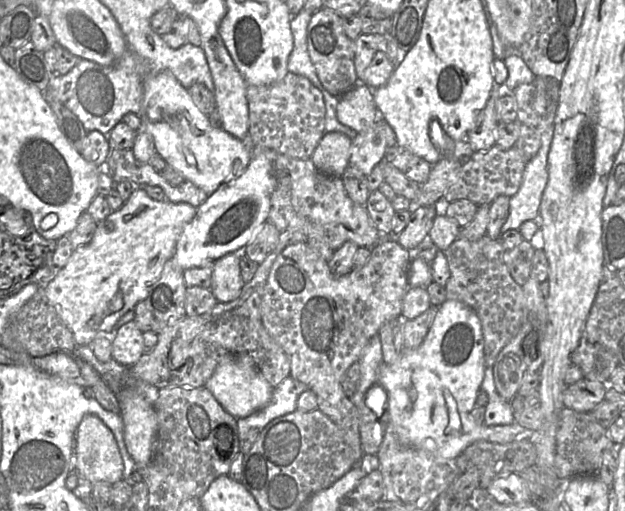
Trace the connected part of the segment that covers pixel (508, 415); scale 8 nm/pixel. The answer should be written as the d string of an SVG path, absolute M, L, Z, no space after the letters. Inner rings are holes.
M487 366L485 367L481 390L485 391L488 395L483 423L489 426L494 426L509 425L515 422L511 404L498 394L492 368Z

